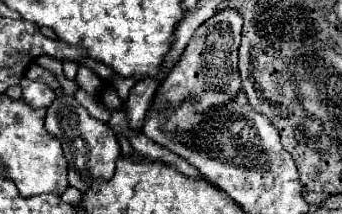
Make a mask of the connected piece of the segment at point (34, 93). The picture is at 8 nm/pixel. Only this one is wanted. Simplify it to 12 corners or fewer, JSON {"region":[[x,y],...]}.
{"region":[[26,77],[22,83],[22,99],[32,107],[48,107],[54,91]]}

